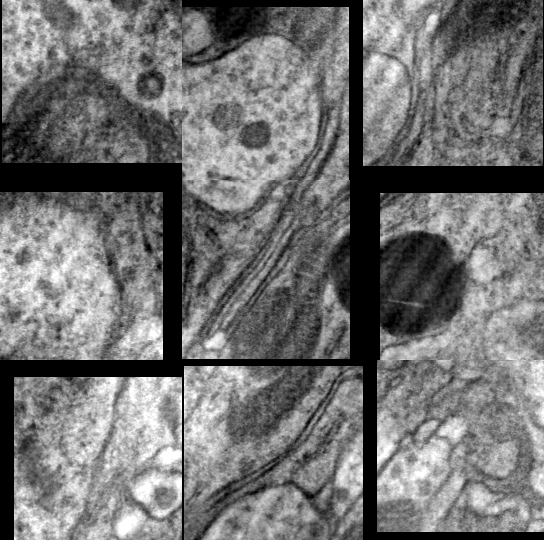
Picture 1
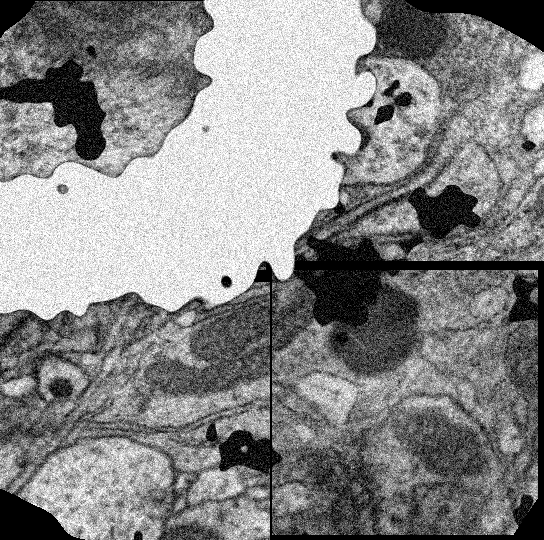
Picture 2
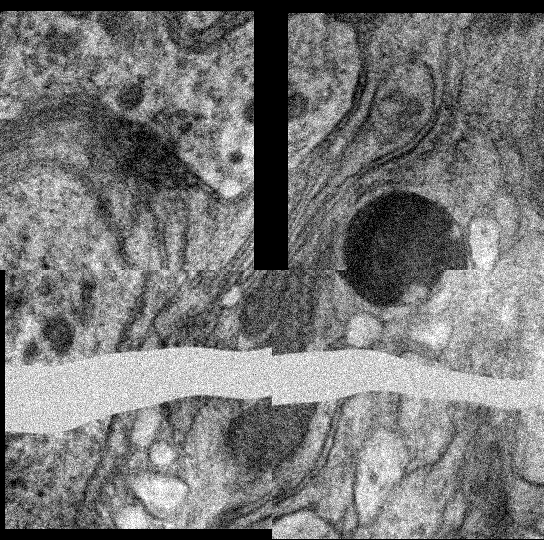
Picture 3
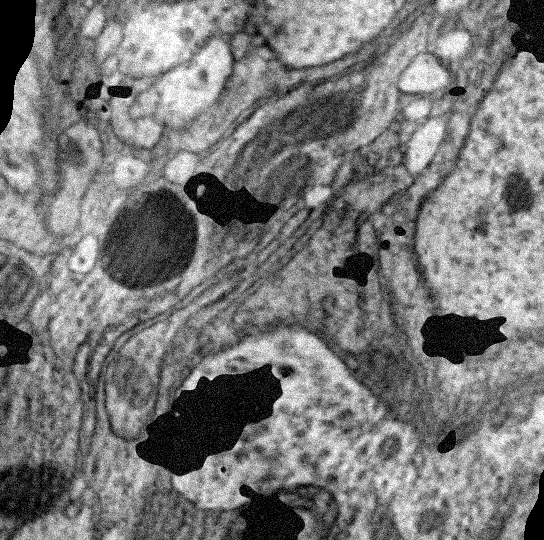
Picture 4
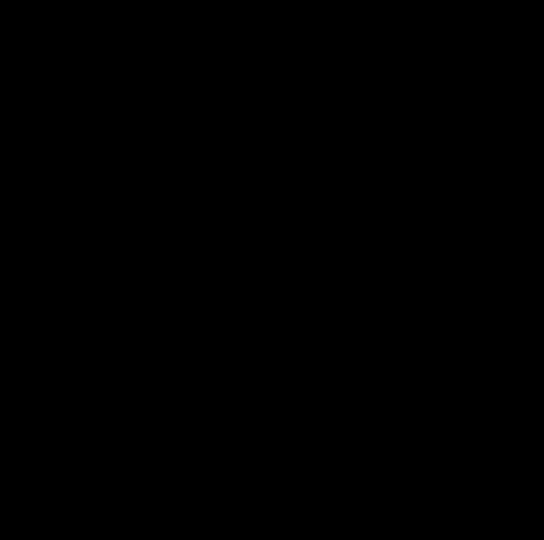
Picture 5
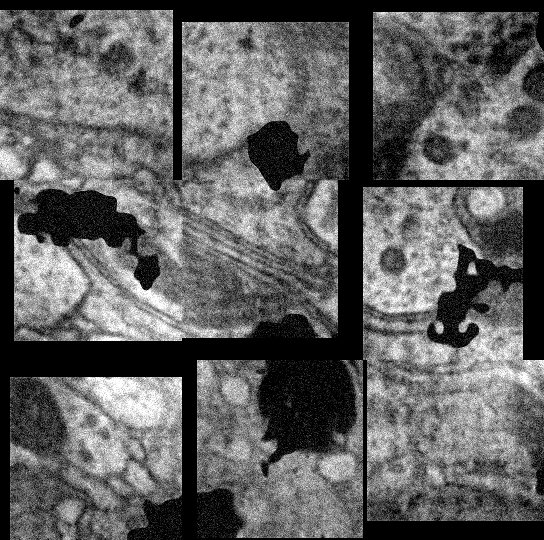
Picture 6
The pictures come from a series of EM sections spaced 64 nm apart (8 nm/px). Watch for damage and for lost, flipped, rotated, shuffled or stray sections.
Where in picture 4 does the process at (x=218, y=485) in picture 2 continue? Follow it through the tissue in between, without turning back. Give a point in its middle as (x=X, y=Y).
(x=173, y=99)

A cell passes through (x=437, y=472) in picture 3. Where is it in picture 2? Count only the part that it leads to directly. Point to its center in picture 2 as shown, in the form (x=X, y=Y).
(x=292, y=498)

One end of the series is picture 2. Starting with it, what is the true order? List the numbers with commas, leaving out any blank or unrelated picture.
2, 1, 6, 3, 4

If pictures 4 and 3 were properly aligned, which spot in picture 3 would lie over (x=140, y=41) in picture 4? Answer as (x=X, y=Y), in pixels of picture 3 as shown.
(x=429, y=505)

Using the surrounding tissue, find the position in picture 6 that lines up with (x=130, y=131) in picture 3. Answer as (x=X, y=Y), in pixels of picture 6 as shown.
(x=391, y=147)

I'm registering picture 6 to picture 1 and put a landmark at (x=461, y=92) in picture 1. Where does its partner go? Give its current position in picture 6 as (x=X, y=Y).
(x=458, y=423)

